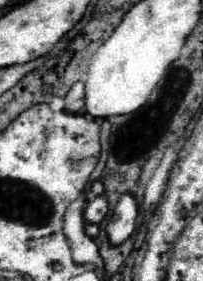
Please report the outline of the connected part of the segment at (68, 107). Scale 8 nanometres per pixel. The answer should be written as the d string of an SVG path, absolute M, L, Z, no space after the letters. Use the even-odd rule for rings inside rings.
M75 83L69 93L65 95L65 111L69 113L81 113L85 105L85 95L83 95L83 83Z

